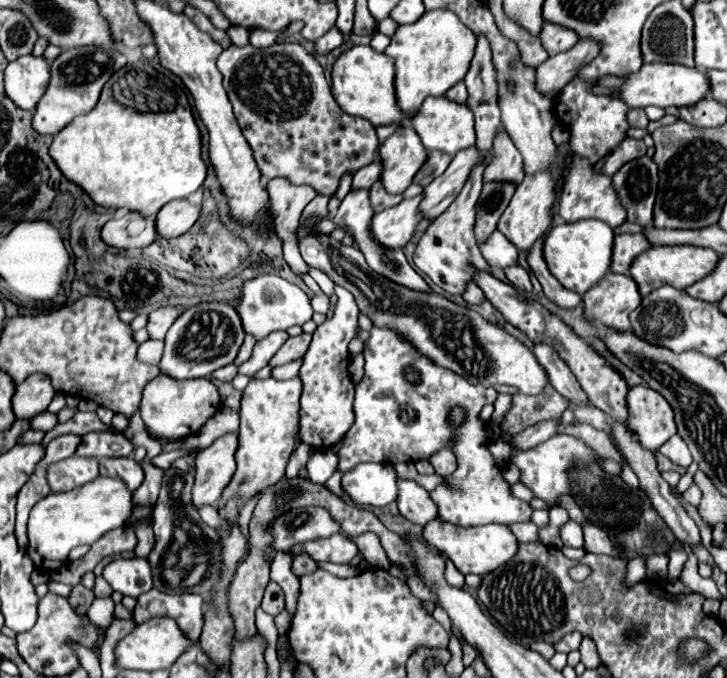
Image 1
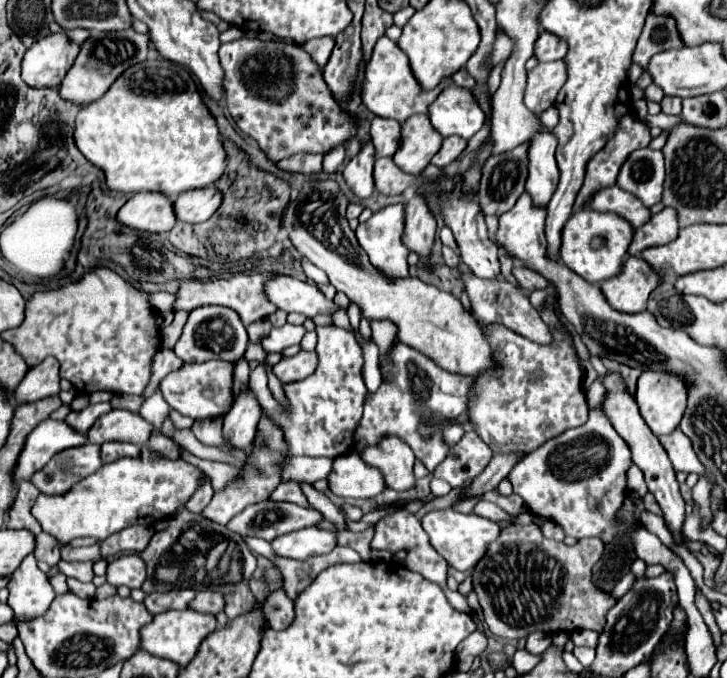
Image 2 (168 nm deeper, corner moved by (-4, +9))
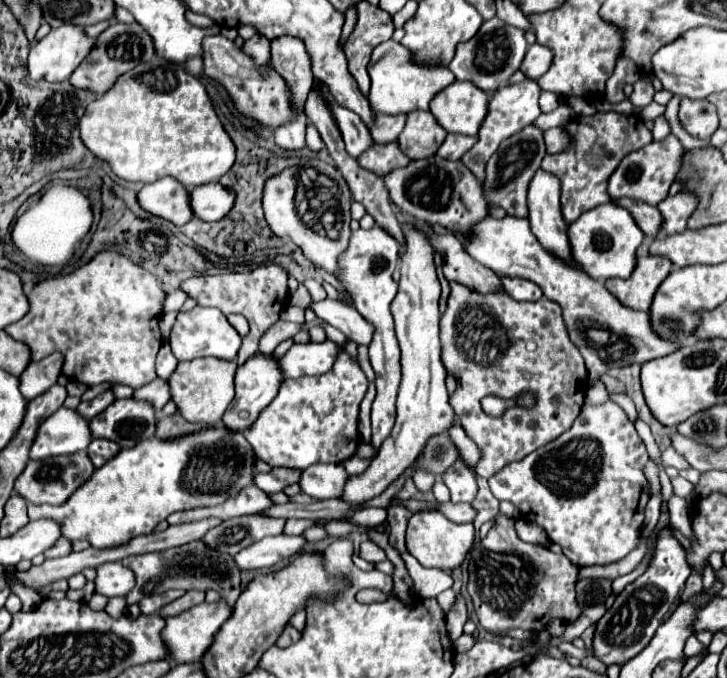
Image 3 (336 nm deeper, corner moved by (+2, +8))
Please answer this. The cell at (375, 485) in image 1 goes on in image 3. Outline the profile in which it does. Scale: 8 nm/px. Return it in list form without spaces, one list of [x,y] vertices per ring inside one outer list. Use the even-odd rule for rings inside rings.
[[[311,465],[301,475],[301,491],[315,499],[333,499],[343,495],[343,487],[349,479],[349,473],[343,465]]]

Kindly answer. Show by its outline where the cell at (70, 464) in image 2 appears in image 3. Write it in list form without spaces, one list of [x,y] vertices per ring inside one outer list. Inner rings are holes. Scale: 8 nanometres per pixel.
[[[77,451],[71,455],[59,455],[59,457],[47,457],[43,461],[29,461],[25,471],[15,481],[15,493],[35,505],[41,505],[41,503],[61,505],[71,497],[71,493],[77,487],[81,487],[93,475],[93,471],[95,467],[85,451]]]

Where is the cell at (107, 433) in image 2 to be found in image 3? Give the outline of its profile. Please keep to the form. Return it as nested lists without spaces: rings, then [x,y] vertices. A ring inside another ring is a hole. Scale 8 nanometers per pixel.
[[[117,399],[99,417],[89,421],[93,437],[103,437],[133,447],[137,441],[149,439],[155,433],[155,413],[149,403],[137,399]]]

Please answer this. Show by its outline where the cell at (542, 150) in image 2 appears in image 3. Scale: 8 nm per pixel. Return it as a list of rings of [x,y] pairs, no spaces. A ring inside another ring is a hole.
[[[537,169],[527,191],[529,223],[535,237],[553,255],[571,261],[571,249],[567,239],[567,225],[559,205],[559,179],[551,177],[545,169]]]

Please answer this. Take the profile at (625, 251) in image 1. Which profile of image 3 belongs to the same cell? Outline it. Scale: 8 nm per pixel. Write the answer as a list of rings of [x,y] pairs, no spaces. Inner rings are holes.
[[[677,193],[673,197],[663,199],[657,207],[663,213],[663,229],[661,235],[675,235],[687,227],[687,217],[693,213],[697,205],[697,197],[693,193]]]

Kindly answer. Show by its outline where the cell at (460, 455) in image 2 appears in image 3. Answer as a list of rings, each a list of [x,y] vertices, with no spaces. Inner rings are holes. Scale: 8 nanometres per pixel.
[[[459,457],[459,461],[455,461],[455,465],[447,469],[447,473],[441,479],[449,487],[453,503],[461,503],[461,501],[471,503],[477,493],[475,477],[477,477],[475,471],[467,469],[467,465],[463,465],[463,459]]]

